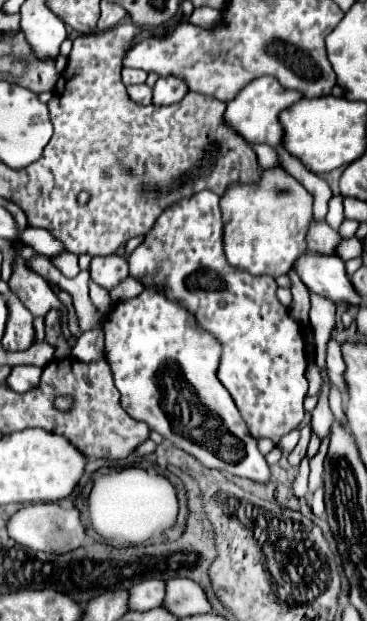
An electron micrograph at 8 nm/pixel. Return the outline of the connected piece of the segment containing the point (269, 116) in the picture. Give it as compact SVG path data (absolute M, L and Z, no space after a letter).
M261 76L253 82L249 82L245 88L241 88L241 92L237 92L237 96L227 102L225 126L235 130L237 134L241 134L251 146L253 144L269 144L275 148L281 144L281 138L283 138L283 128L281 128L277 116L281 110L295 104L299 98L303 98L303 94L281 88L281 84L271 76Z

